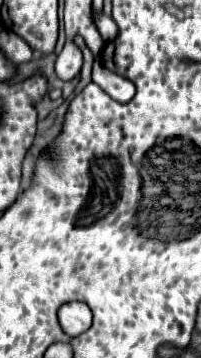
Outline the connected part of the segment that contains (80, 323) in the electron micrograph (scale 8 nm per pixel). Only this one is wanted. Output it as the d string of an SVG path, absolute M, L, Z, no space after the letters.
M71 301L71 303L65 303L61 309L59 309L59 321L61 321L61 327L67 335L75 337L75 335L81 335L83 331L87 331L91 327L91 309L85 305L85 303L79 303L79 301Z

